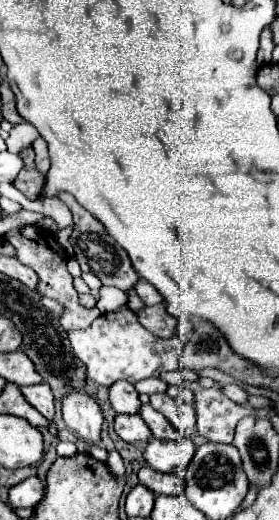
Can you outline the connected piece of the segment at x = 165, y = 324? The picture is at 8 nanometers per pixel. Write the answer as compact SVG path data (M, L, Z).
M164 303L144 307L144 309L136 311L136 317L148 331L152 331L158 337L174 337L176 335L178 321L166 311Z

